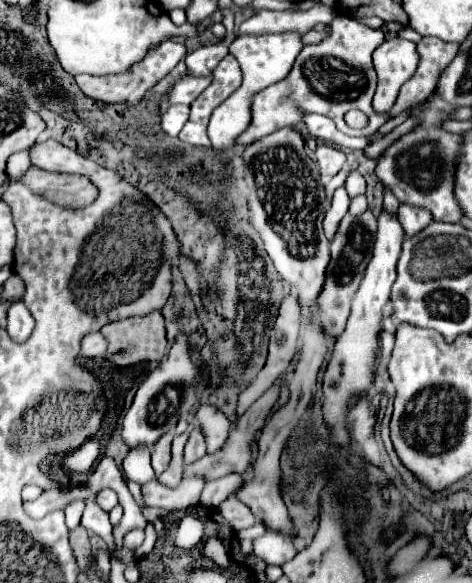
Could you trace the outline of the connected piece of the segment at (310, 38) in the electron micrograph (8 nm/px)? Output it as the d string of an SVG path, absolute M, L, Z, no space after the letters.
M330 25L323 32L318 32L316 30L312 30L302 36L302 42L305 45L316 44L316 43L319 43L320 41L324 40L326 37L328 37L330 35L330 33L331 33Z

